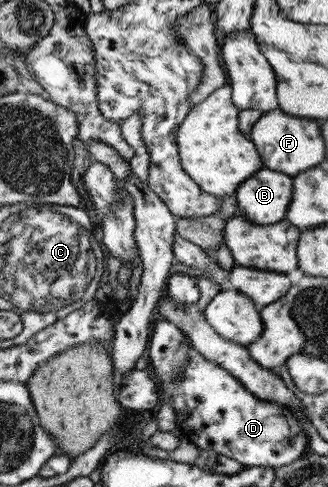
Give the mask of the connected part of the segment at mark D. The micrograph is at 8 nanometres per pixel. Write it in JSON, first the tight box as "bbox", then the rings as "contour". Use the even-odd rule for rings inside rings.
{"bbox":[146,318,310,467],"contour":[[[160,318],[155,320],[155,323],[156,325],[151,327],[146,355],[157,378],[161,379],[161,388],[164,388],[163,402],[173,405],[176,426],[179,428],[179,434],[176,436],[180,440],[189,440],[200,450],[214,450],[217,454],[238,460],[244,467],[284,467],[310,452],[307,433],[292,410],[276,402],[259,400],[228,369],[209,360],[199,350],[194,349],[189,336],[181,332],[181,328],[172,324],[171,321]]]}

